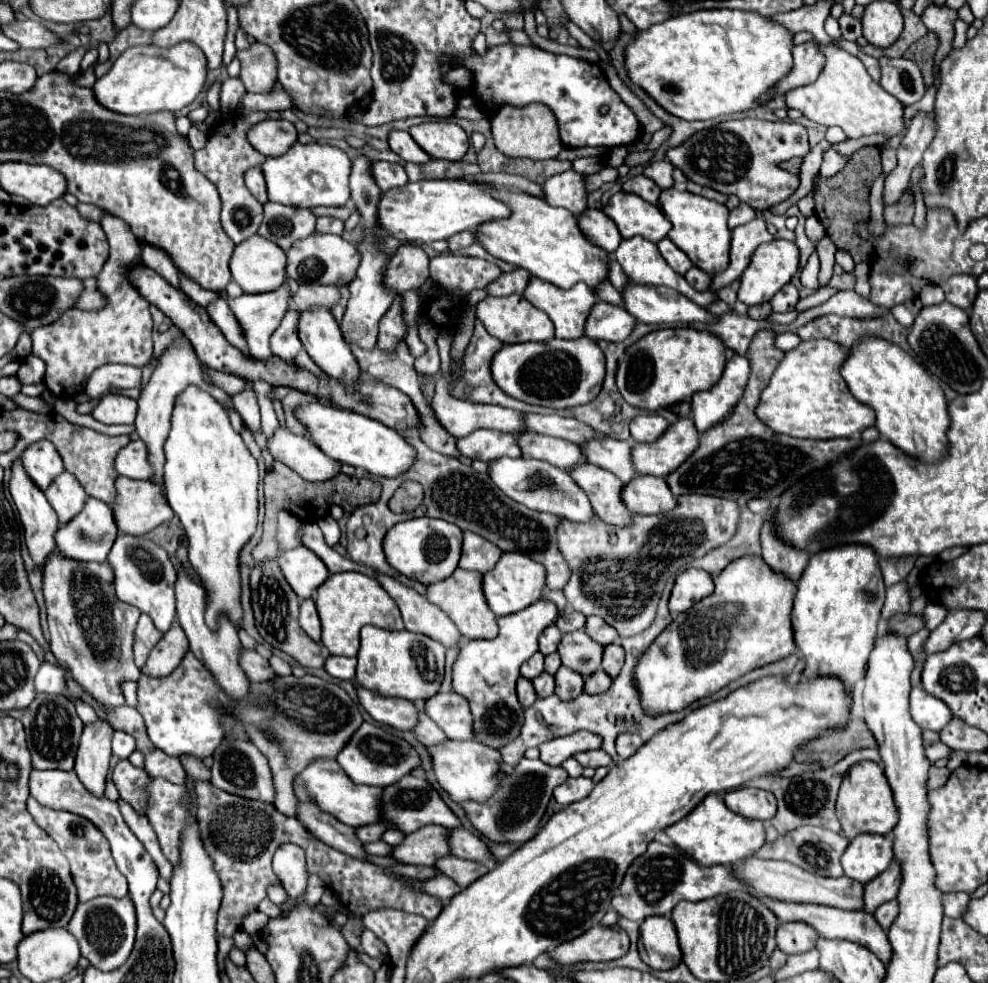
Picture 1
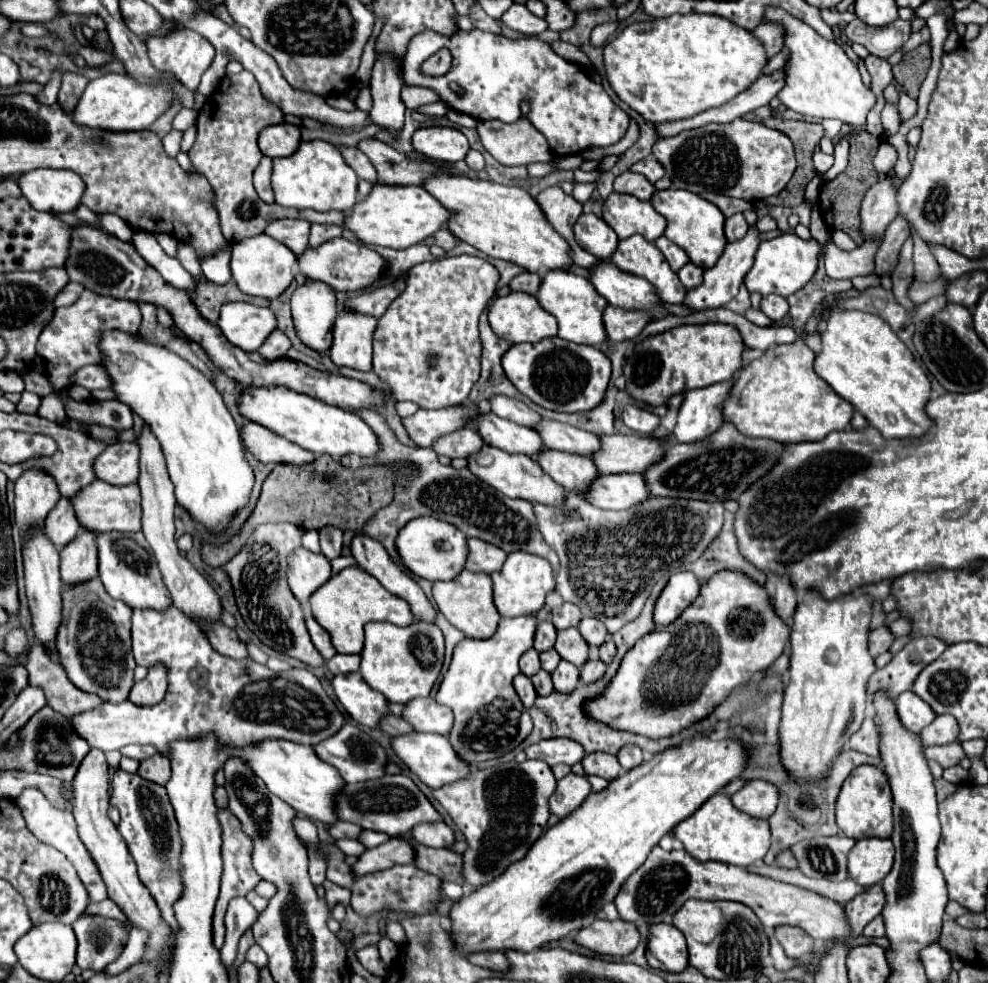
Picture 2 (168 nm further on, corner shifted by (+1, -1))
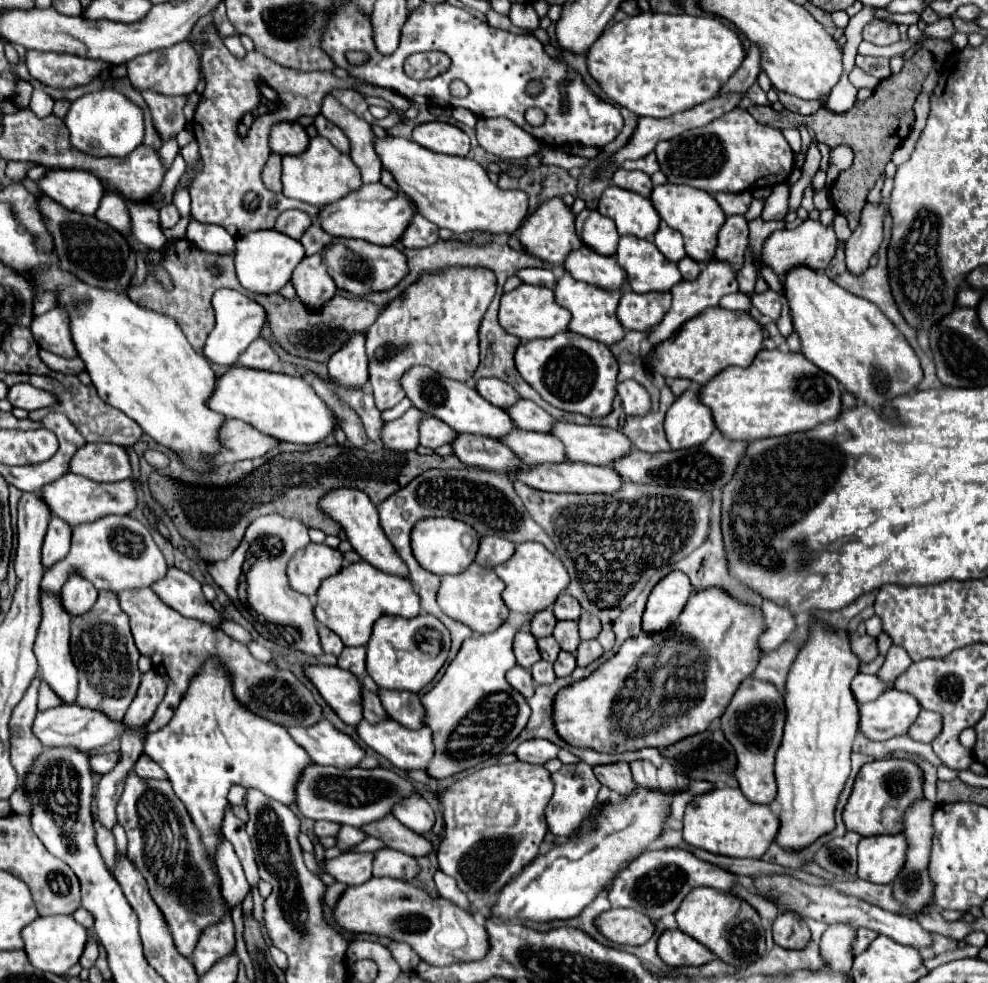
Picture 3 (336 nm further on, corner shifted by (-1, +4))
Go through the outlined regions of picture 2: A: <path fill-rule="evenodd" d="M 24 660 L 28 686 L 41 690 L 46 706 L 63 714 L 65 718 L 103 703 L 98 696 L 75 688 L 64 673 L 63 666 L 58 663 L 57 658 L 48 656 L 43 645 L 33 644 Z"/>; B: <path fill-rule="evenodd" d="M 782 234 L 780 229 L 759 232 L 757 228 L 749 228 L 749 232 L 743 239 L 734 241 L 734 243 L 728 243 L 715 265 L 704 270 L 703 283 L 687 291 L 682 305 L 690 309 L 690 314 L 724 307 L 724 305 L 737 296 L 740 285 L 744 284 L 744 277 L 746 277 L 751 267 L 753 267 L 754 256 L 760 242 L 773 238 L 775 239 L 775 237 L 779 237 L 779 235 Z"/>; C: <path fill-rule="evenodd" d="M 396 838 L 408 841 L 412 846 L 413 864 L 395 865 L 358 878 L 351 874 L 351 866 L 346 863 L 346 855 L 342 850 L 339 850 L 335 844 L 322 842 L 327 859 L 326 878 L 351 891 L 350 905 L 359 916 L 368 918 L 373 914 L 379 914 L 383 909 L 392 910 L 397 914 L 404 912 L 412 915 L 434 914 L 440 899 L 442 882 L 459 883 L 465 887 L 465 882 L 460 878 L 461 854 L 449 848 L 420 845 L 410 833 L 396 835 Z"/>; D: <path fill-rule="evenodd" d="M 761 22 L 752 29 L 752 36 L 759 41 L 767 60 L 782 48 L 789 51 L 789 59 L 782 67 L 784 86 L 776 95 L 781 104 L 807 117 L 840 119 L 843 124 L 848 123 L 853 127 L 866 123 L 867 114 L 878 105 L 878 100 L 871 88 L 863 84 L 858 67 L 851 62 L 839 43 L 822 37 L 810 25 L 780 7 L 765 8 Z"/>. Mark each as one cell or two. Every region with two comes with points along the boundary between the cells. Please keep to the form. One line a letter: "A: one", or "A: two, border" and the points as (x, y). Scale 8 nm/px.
A: one
B: one
C: two, border (413, 864), (436, 876), (441, 882)
D: two, border (762, 24), (773, 23), (783, 31), (782, 47)

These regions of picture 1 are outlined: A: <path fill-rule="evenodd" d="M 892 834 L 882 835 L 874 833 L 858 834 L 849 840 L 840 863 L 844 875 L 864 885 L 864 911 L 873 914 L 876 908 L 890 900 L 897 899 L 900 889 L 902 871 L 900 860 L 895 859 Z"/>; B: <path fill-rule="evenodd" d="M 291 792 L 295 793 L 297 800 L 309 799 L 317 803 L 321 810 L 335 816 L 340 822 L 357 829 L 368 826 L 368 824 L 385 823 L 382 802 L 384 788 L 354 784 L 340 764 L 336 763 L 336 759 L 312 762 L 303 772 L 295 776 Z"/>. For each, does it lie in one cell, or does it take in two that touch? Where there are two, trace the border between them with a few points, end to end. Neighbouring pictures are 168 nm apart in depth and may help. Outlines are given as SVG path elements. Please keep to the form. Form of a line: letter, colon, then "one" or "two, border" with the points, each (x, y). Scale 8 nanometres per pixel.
A: two, border (893, 856), (887, 866), (864, 885)
B: one

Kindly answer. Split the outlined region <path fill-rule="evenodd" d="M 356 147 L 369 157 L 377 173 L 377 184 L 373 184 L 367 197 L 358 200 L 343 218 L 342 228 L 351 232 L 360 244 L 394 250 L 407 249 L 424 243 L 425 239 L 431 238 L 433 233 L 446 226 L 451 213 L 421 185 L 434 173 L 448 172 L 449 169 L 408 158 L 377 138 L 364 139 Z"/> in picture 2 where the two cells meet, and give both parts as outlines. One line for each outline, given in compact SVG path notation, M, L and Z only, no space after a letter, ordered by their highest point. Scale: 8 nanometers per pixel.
M364 139L357 146L373 164L377 184L397 186L421 186L425 179L438 171L449 169L432 165L431 162L408 158L379 139Z
M373 184L367 197L358 200L352 210L344 214L342 228L351 232L360 244L398 250L424 243L446 226L448 217L451 217L449 210L419 185Z

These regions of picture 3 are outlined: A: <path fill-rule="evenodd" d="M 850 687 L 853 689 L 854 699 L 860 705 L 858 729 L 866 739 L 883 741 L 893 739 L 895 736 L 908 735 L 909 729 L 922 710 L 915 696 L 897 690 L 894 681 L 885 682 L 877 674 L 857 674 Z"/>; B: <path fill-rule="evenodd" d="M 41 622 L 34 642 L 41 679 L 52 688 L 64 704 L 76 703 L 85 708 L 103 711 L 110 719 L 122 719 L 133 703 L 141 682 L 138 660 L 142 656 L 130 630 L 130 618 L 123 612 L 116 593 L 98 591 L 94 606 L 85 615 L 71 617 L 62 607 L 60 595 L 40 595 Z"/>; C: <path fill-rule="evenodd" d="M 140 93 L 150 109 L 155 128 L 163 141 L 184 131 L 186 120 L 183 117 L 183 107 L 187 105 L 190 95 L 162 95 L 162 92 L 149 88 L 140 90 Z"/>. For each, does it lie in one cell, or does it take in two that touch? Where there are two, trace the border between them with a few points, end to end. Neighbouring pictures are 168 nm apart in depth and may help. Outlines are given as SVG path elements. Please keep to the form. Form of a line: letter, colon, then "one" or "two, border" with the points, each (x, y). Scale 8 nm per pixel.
A: two, border (893, 687), (882, 692), (875, 699), (860, 705)
B: two, border (72, 617), (69, 623), (69, 651), (77, 673), (76, 702)
C: one

